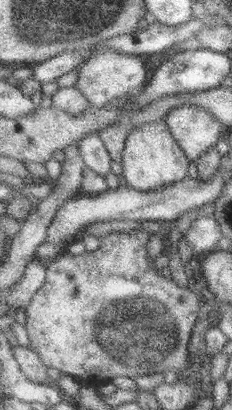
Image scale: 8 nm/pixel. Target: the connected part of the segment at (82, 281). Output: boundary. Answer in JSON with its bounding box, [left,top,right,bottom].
[24,229,199,382]

